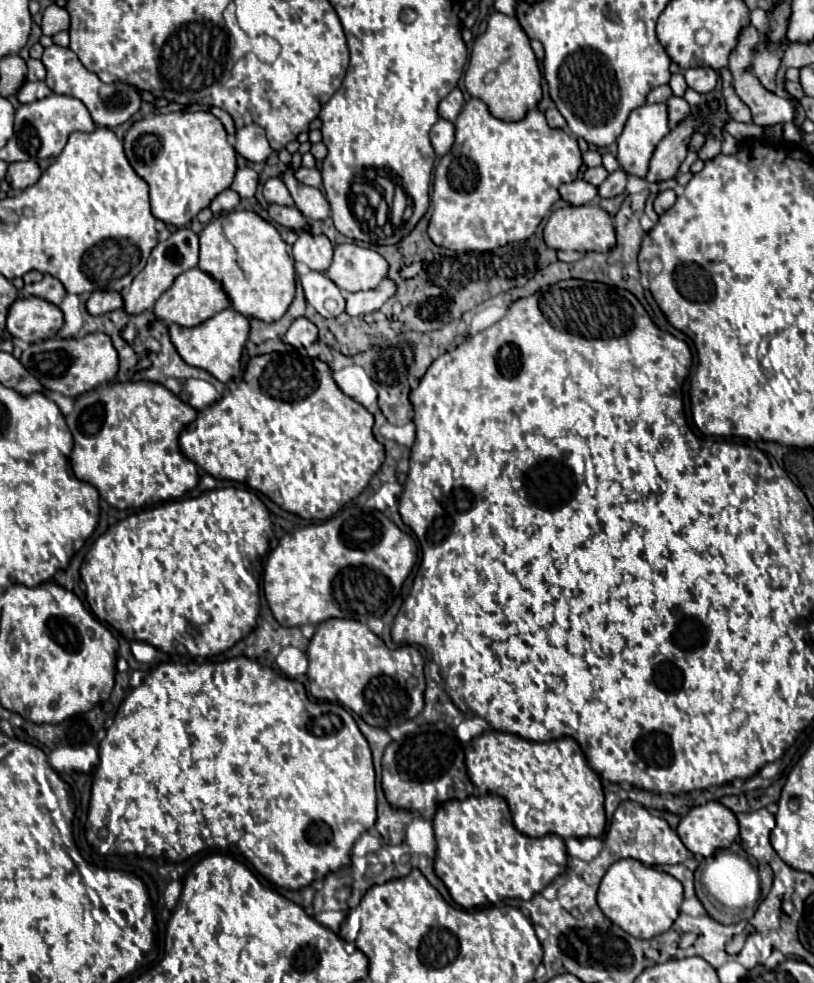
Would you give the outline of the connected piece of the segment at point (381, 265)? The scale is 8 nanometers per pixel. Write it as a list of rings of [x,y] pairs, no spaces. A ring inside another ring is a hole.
[[[340,244],[334,248],[334,260],[326,276],[346,294],[372,290],[388,276],[388,262],[376,250]]]

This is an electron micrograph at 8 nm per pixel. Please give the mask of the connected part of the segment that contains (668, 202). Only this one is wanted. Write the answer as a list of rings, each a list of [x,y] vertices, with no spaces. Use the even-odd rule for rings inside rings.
[[[664,190],[654,198],[654,210],[656,214],[664,214],[672,204],[676,202],[676,192],[674,190]]]

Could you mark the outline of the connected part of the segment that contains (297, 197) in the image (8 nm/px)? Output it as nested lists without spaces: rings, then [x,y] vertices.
[[[290,168],[282,174],[282,180],[284,180],[284,184],[288,186],[288,190],[290,190],[292,198],[294,198],[296,208],[306,218],[310,218],[310,220],[326,220],[330,216],[330,204],[328,204],[326,196],[318,188],[304,186],[304,184],[296,182]]]

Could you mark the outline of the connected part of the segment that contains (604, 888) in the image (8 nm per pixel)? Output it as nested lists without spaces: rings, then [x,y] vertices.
[[[634,858],[614,862],[604,874],[598,888],[598,906],[606,918],[618,924],[624,932],[650,940],[662,932],[666,932],[676,920],[682,904],[682,884],[652,866],[644,866]]]

